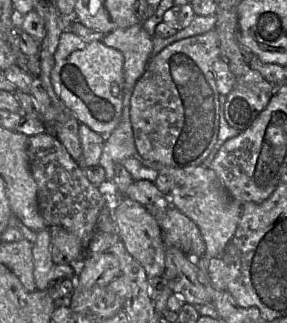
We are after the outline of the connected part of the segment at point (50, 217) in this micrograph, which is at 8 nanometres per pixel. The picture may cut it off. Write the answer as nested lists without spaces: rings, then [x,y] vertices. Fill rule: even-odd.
[[[51,132],[28,138],[28,162],[37,184],[38,208],[47,227],[56,225],[72,232],[87,253],[89,242],[97,230],[100,212],[107,203],[105,188],[98,188],[87,179],[80,165]]]

